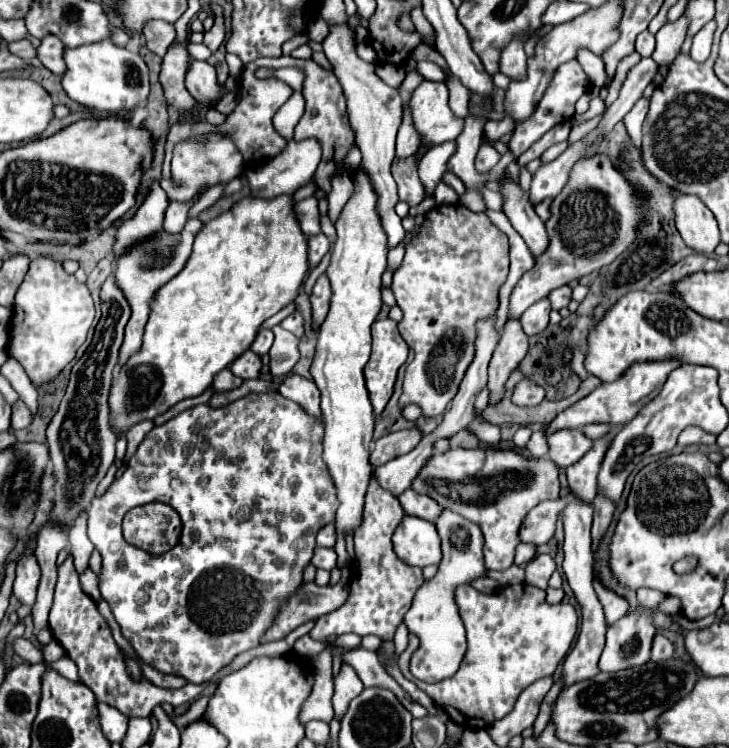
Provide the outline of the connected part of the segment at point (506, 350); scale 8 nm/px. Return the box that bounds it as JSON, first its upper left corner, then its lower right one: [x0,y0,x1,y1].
[489,322,527,406]

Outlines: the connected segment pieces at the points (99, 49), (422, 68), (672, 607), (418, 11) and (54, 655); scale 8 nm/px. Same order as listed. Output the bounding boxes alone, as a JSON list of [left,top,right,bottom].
[[61,40,149,112],[419,62,445,80],[658,596,681,615],[411,7,434,45],[43,640,65,662]]

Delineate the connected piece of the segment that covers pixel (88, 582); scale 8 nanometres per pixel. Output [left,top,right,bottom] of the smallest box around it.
[79,568,99,600]

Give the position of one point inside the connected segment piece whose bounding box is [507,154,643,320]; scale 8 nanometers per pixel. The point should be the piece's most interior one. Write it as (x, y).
(594, 218)

